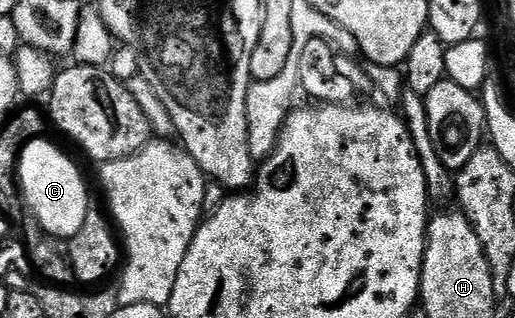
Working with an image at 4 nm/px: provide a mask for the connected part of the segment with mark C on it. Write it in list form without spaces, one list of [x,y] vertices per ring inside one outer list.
[[[35,140],[22,149],[16,163],[16,182],[21,197],[23,194],[30,205],[29,213],[33,218],[50,234],[69,240],[80,232],[92,198],[77,164],[60,147],[46,141]]]

